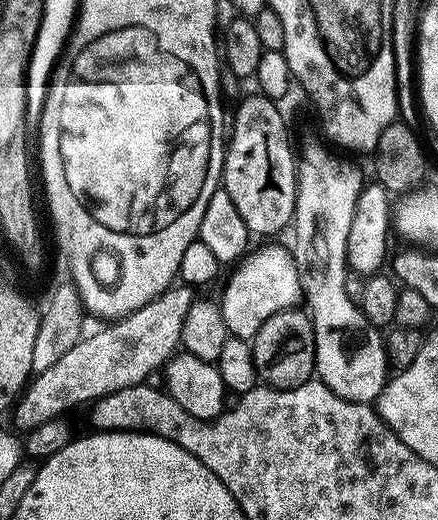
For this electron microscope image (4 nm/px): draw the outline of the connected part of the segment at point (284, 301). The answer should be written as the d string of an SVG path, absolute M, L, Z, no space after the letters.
M262 248L259 252L253 252L233 269L235 272L231 274L226 289L220 295L227 333L241 340L253 338L268 318L286 308L295 307L299 303L297 300L301 301L304 296L298 267L287 249L285 252L282 248Z

